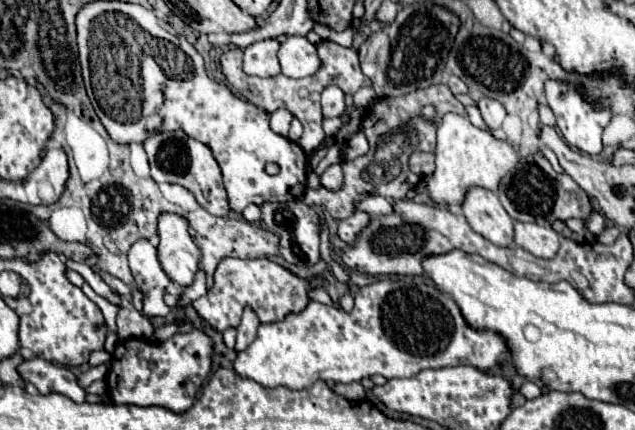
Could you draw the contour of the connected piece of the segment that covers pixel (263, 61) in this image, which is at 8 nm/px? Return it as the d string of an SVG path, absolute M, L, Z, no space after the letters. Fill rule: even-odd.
M275 39L249 45L243 57L243 71L247 75L257 75L257 77L279 75L281 67L277 59L277 49L279 49L279 43Z

